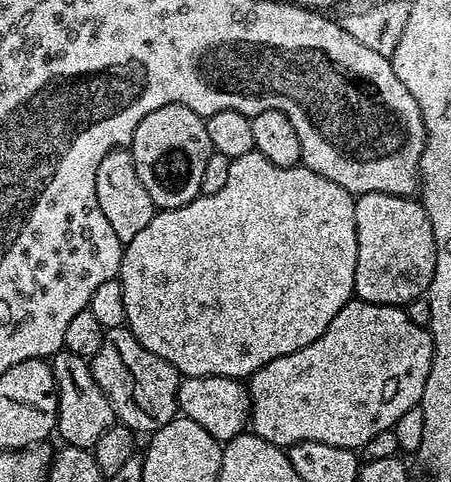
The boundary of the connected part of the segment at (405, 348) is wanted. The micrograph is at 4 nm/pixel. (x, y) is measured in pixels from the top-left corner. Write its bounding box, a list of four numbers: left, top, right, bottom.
[246,297,434,449]

